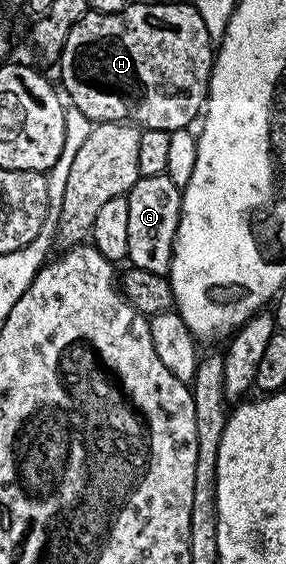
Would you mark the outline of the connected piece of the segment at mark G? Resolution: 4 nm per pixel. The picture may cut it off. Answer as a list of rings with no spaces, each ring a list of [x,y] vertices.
[[[164,174],[159,177],[141,177],[135,181],[135,185],[131,185],[125,200],[127,201],[127,259],[132,266],[147,269],[151,273],[168,275],[179,229],[182,190],[182,187],[175,185],[175,181],[171,181],[171,177]]]

